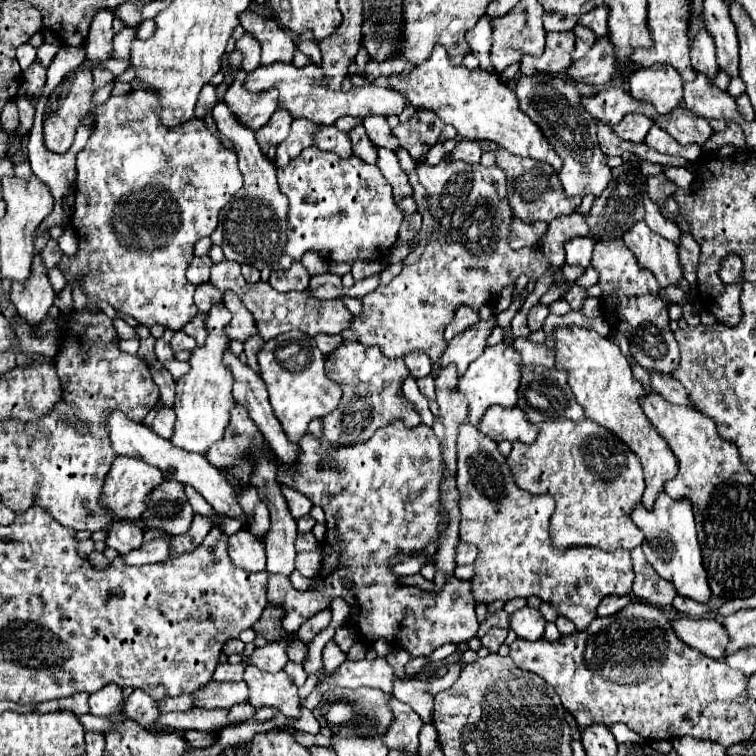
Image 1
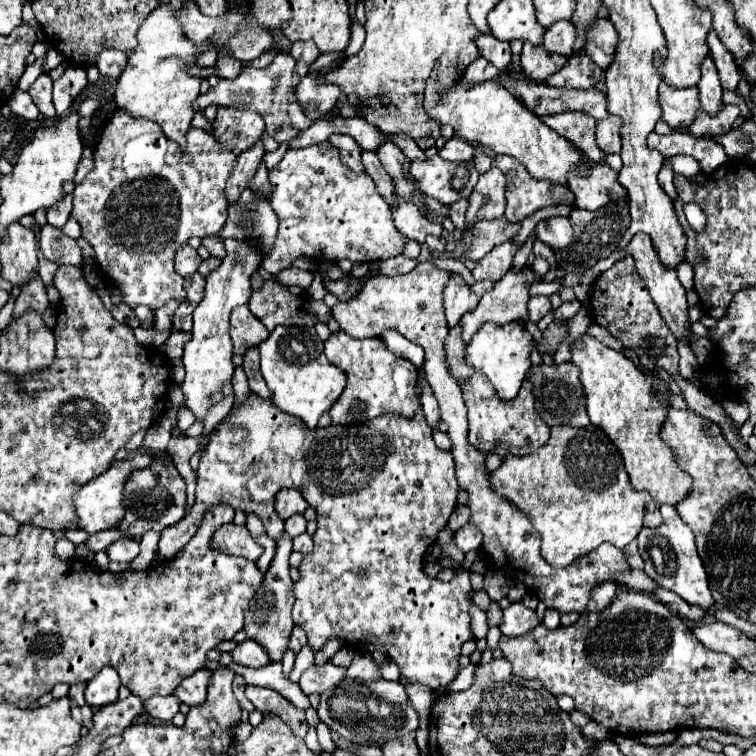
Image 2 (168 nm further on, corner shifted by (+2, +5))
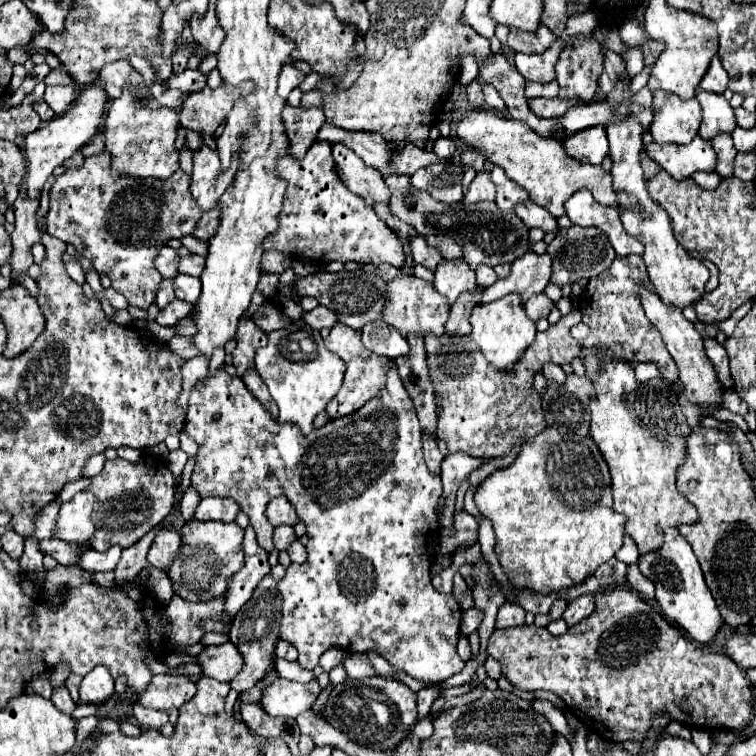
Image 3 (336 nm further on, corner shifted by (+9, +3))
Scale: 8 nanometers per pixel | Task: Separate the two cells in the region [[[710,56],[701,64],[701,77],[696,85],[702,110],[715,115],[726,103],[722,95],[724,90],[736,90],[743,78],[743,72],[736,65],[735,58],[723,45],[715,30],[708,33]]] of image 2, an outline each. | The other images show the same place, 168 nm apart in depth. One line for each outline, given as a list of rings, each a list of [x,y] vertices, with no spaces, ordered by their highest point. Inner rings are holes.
[[[715,30],[708,33],[707,42],[709,44],[710,56],[713,58],[717,69],[721,87],[724,90],[736,90],[739,82],[743,78],[743,72],[736,65],[735,58],[731,52],[723,45]]]
[[[711,56],[704,59],[700,72],[701,77],[696,87],[702,110],[705,110],[709,115],[715,115],[723,109],[726,103],[722,98],[724,89],[721,87],[719,75]]]

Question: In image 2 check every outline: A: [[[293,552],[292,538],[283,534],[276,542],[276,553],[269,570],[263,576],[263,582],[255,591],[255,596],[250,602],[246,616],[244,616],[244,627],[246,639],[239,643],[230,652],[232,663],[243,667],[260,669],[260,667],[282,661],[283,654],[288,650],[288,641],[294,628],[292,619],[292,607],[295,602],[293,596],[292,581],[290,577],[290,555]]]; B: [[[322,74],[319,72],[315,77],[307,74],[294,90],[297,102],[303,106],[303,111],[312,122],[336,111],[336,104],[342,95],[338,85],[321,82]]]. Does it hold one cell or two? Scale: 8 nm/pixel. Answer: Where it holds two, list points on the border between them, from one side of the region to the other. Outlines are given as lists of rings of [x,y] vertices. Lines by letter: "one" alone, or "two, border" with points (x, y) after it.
A: two, border (246, 638), (254, 640), (266, 652), (270, 662)
B: one

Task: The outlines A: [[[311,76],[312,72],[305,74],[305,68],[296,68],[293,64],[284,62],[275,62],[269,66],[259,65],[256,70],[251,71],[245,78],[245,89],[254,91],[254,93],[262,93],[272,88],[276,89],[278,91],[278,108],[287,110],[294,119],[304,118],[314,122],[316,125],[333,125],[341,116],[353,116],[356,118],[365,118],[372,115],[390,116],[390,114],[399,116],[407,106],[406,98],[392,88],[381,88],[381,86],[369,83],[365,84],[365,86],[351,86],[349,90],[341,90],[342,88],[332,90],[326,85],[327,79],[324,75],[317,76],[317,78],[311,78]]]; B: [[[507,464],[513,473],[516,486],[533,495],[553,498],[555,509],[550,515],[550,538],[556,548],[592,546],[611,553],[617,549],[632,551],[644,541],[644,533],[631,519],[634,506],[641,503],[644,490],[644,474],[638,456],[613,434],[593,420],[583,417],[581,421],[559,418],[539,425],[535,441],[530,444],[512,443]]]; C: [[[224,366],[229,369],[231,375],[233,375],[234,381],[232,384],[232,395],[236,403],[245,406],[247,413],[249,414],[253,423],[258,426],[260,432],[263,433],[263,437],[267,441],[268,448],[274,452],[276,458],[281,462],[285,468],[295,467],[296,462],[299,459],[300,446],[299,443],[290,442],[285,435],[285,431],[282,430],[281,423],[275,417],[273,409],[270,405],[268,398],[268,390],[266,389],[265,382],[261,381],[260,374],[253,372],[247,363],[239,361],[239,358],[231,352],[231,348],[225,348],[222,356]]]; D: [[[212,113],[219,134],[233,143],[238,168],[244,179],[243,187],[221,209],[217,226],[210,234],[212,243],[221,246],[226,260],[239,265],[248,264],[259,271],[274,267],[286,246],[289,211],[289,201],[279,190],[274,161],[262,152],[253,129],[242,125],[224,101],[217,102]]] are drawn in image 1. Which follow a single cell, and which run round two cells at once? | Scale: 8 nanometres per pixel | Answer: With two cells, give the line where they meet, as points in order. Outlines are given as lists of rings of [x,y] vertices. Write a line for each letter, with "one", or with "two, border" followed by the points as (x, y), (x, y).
A: one
B: one
C: one
D: one

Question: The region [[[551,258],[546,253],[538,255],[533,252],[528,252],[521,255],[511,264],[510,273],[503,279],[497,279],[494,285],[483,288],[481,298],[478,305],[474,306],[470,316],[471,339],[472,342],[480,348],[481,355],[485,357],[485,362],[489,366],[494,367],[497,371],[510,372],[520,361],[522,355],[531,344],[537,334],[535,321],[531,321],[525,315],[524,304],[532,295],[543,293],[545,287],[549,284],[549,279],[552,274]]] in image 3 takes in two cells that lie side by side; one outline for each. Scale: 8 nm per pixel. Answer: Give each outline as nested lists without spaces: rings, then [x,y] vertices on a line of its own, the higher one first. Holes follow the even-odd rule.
[[[528,252],[525,255],[521,255],[511,264],[512,268],[507,277],[497,279],[494,285],[483,288],[478,305],[491,303],[491,301],[496,301],[496,299],[501,299],[509,294],[516,294],[517,297],[521,298],[522,304],[525,304],[532,295],[543,293],[545,287],[549,284],[549,279],[552,274],[551,263],[551,258],[546,253],[538,255],[533,252]]]
[[[509,294],[491,303],[474,306],[470,316],[471,339],[480,348],[485,362],[497,371],[510,372],[537,334],[535,321],[525,315],[524,304],[516,294]]]

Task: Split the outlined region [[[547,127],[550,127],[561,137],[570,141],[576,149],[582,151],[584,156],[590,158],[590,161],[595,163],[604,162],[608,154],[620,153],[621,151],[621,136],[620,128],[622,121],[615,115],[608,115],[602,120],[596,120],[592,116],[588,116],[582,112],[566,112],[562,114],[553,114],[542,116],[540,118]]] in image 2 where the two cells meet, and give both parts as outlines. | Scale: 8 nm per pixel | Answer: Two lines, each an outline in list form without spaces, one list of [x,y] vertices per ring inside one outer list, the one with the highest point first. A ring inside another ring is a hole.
[[[566,112],[542,116],[540,121],[570,141],[584,156],[590,158],[590,161],[598,163],[606,159],[608,154],[596,146],[594,117],[582,112]]]
[[[608,115],[602,120],[596,120],[595,139],[599,150],[607,154],[620,153],[621,136],[620,128],[622,121],[615,115]]]

